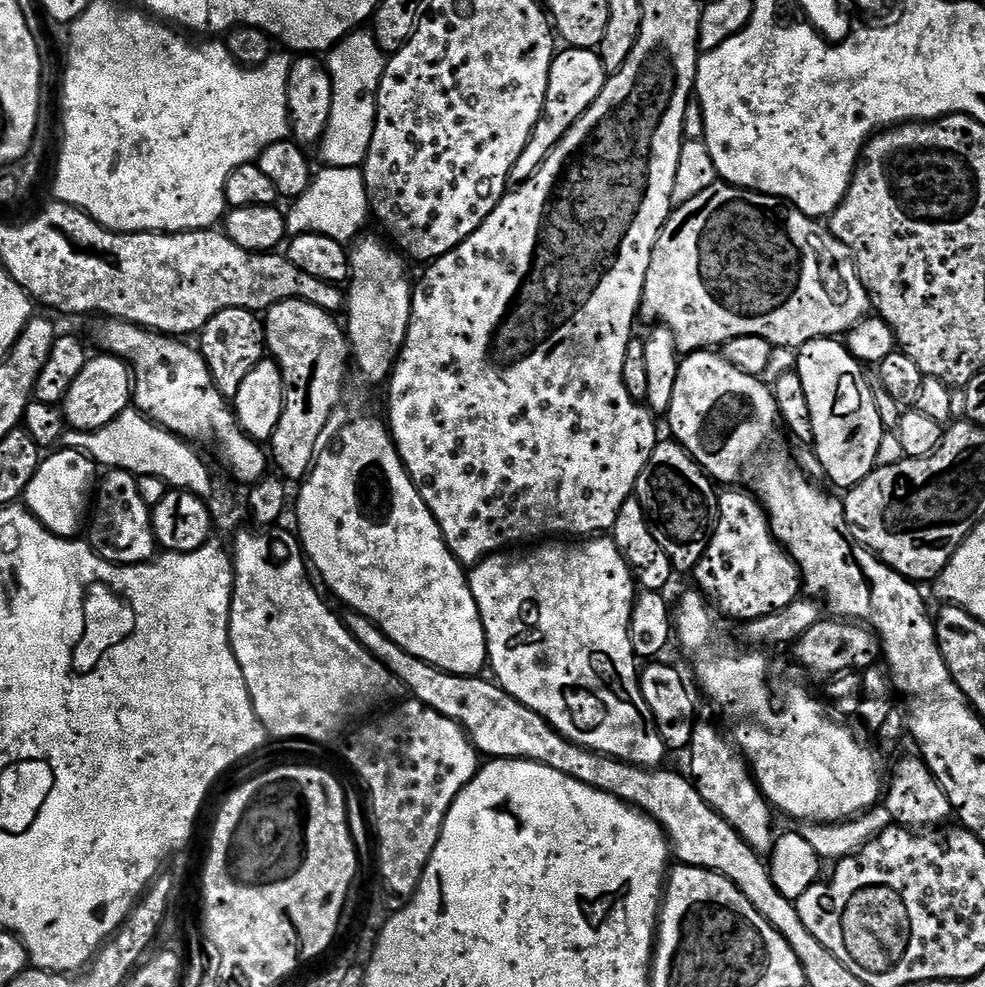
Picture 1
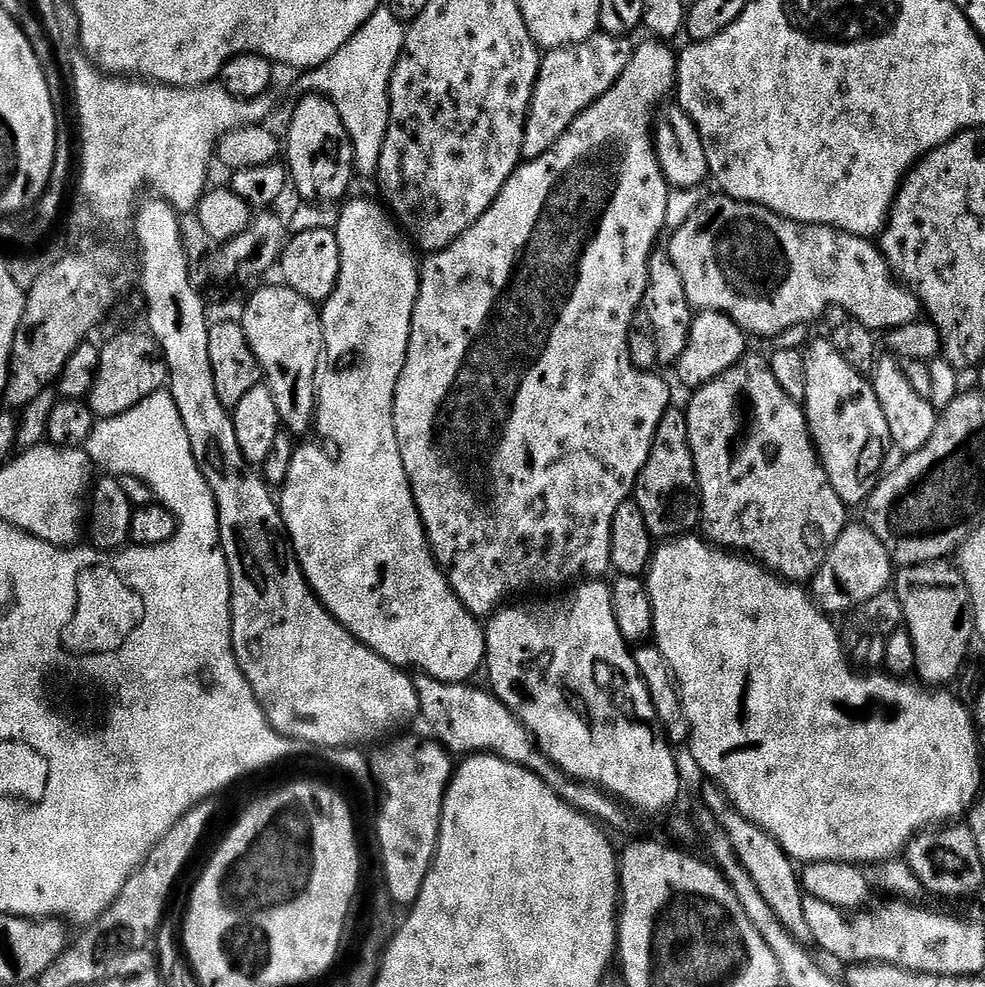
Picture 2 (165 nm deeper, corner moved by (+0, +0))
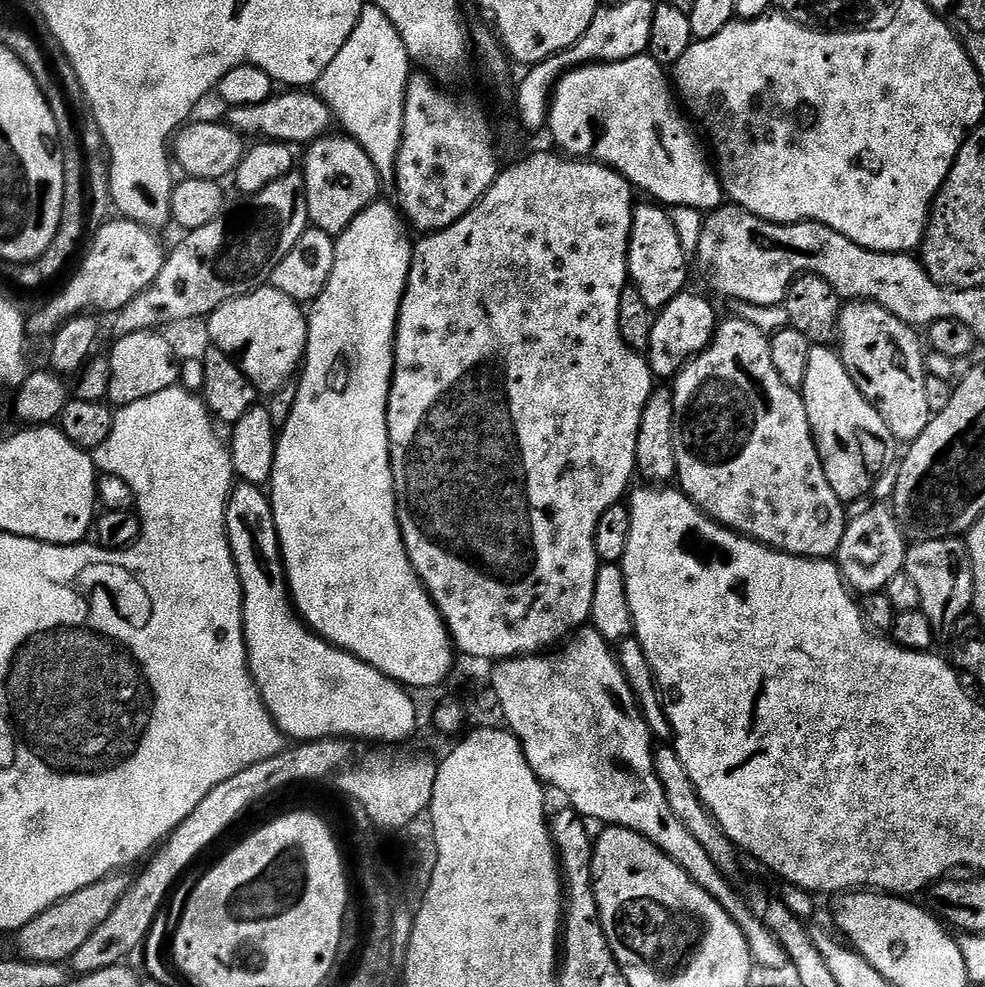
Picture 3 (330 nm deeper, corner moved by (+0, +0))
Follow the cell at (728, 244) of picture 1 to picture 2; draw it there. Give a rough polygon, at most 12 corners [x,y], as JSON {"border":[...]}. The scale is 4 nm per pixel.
{"border":[[709,195],[671,233],[693,309],[753,337],[920,300],[871,239]]}

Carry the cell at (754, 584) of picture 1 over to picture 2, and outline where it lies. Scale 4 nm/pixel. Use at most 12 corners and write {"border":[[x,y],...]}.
{"border":[[744,356],[686,404],[703,535],[811,581],[850,517]]}

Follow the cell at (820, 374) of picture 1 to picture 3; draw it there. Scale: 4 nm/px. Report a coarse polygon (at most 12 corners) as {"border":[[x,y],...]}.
{"border":[[839,351],[802,395],[830,490],[867,497],[898,441]]}

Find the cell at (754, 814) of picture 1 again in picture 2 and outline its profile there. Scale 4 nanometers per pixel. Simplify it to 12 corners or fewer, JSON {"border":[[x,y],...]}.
{"border":[[705,783],[703,807],[730,838],[778,922],[811,945],[797,865]]}

